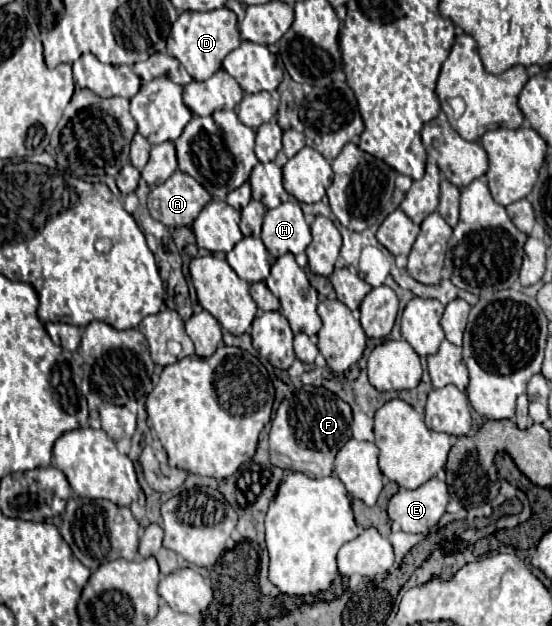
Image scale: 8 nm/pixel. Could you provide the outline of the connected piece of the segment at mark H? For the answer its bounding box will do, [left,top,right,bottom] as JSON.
[261,202,311,258]

